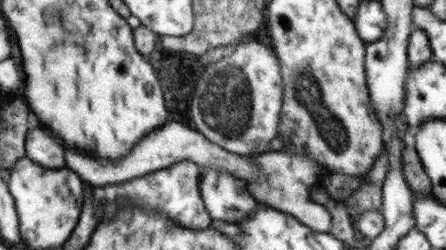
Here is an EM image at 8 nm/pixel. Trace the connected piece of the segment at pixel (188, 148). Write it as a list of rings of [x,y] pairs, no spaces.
[[[38,120],[37,129],[43,130],[45,134],[51,135],[62,147],[66,156],[65,164],[73,173],[77,174],[83,181],[89,182],[93,187],[109,187],[134,179],[149,173],[153,173],[163,168],[167,168],[176,164],[178,161],[189,160],[197,164],[200,168],[213,168],[213,170],[225,170],[237,178],[243,179],[247,186],[250,187],[250,182],[258,179],[259,167],[255,163],[251,163],[250,158],[245,158],[213,144],[203,134],[197,130],[191,130],[180,122],[171,120],[170,123],[161,126],[159,129],[145,135],[141,141],[137,141],[137,145],[133,145],[133,149],[117,159],[117,161],[109,161],[109,159],[99,159],[93,157],[89,153],[81,153],[71,147],[67,147],[63,143],[63,139],[59,139],[59,135],[55,135],[51,129],[47,129],[43,122]]]

